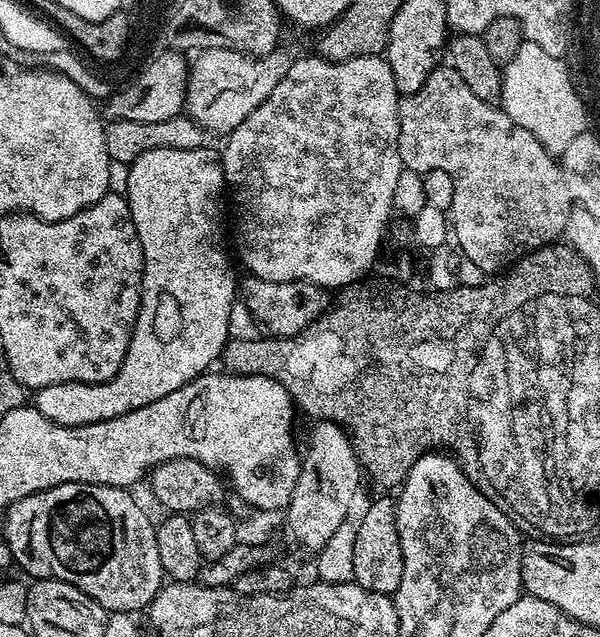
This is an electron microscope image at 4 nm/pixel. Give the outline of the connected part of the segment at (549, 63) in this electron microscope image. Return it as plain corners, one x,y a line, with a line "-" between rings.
528,41
522,42
519,53
515,53
510,63
504,64
500,106
515,125
527,129
554,153
565,151
582,127
581,104
573,99
573,87
569,87
561,63

